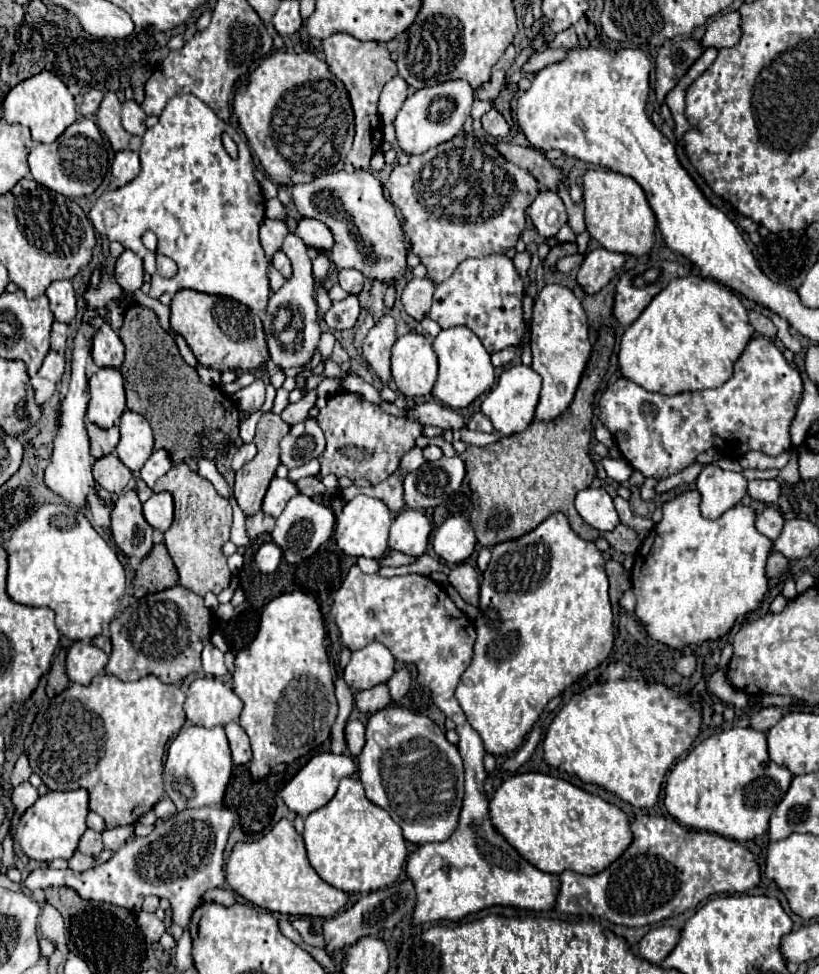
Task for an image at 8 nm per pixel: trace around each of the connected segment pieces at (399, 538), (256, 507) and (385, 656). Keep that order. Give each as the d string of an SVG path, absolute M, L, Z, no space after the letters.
M403 509L395 515L389 533L389 547L407 555L423 555L427 551L431 521L427 515L415 509Z
M271 411L261 415L261 419L257 423L255 441L253 441L257 445L257 455L235 473L235 491L233 493L245 515L255 515L257 511L261 511L261 503L267 493L269 481L275 477L275 469L279 465L279 441L289 433L289 429L291 427L279 415L275 415Z
M373 641L351 655L343 677L351 689L363 691L387 683L393 673L395 673L395 659L391 651L383 643Z

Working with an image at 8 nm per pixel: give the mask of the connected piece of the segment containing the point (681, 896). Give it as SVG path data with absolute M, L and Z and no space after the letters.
M639 815L631 823L633 841L627 851L597 875L563 871L555 909L589 915L617 925L641 927L689 909L717 893L743 893L757 887L761 869L755 853L741 843L705 831L693 831L667 817Z

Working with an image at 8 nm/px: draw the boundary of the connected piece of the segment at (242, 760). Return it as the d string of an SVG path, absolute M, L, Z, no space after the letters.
M231 721L225 725L225 731L227 731L227 739L231 745L231 753L233 753L233 763L237 763L237 765L249 763L251 747L249 747L249 737L247 737L245 729L237 721Z

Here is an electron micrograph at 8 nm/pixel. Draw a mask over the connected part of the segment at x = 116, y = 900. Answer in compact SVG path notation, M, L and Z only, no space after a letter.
M227 807L183 809L159 823L147 837L129 839L119 851L111 855L109 861L101 865L81 873L71 869L41 867L27 875L25 887L29 891L47 887L71 887L83 899L105 901L131 909L133 913L141 909L141 903L147 895L165 897L171 903L173 923L187 929L191 913L201 903L201 895L207 889L223 887L223 851L233 827L233 819L235 811Z

